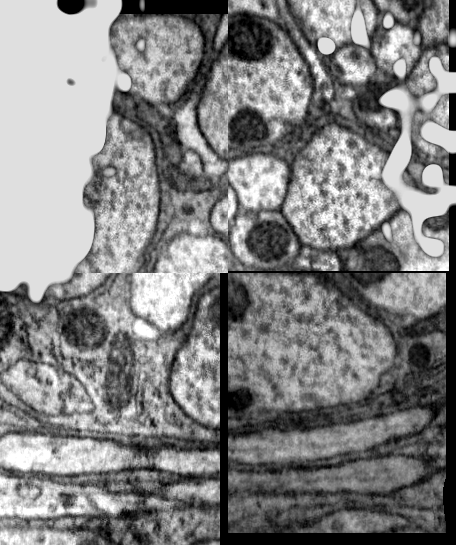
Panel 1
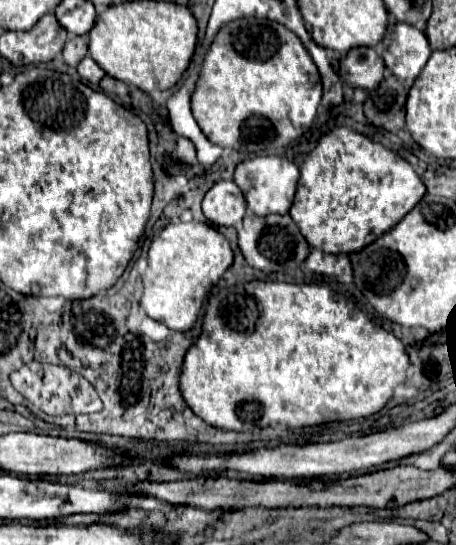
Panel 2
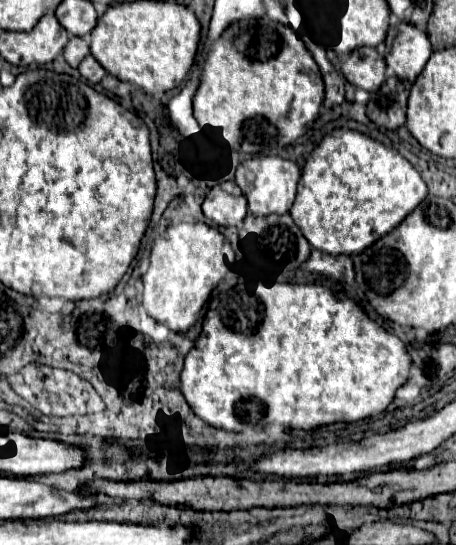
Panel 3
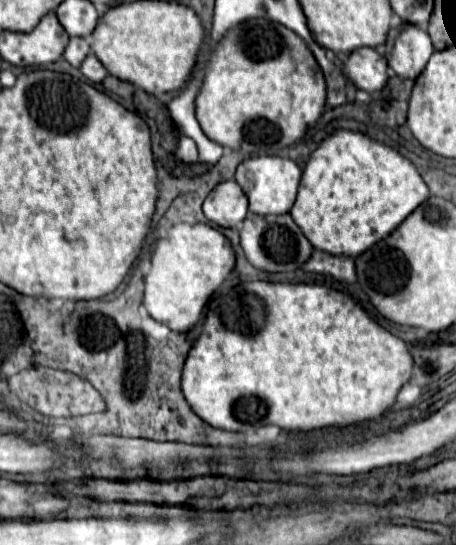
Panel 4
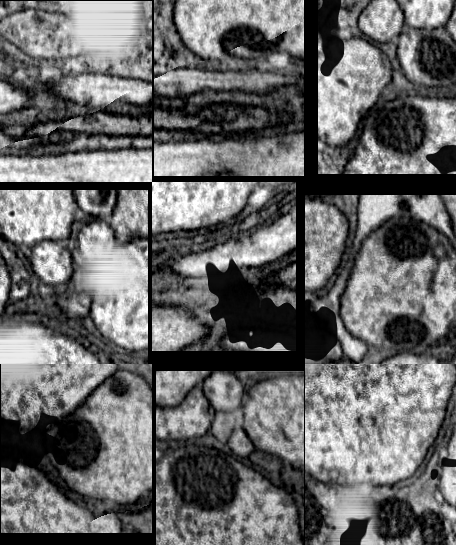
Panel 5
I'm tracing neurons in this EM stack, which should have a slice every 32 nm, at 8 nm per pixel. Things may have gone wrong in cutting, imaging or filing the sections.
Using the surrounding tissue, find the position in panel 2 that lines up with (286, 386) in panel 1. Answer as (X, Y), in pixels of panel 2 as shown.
(297, 398)

